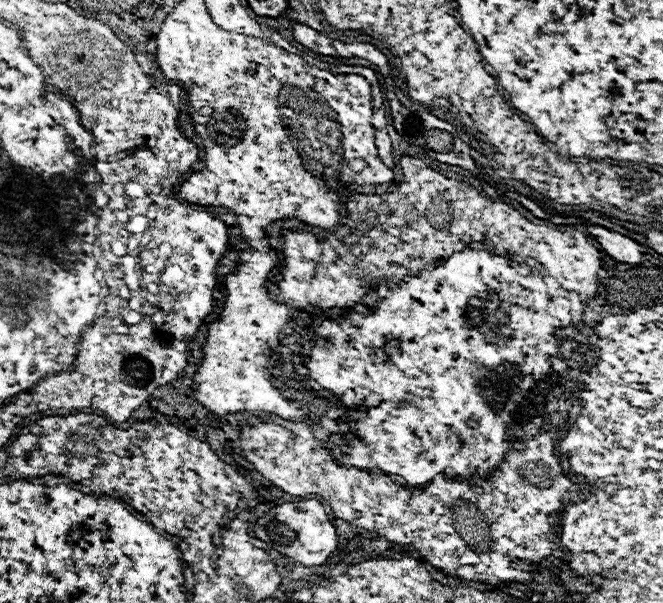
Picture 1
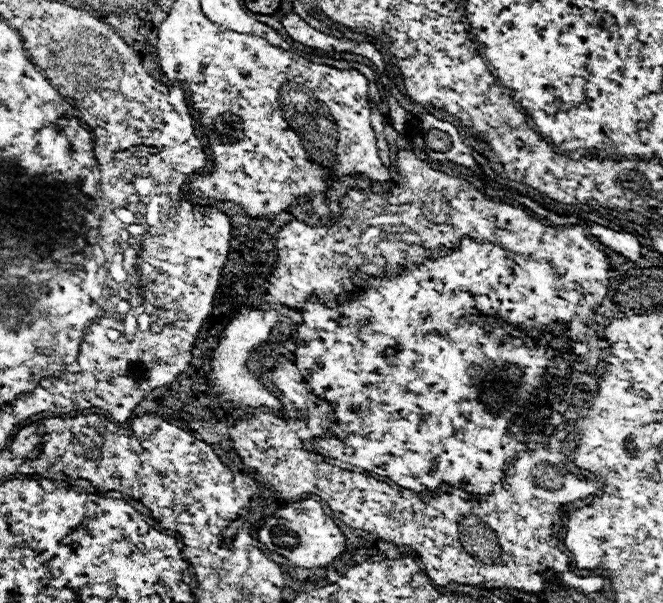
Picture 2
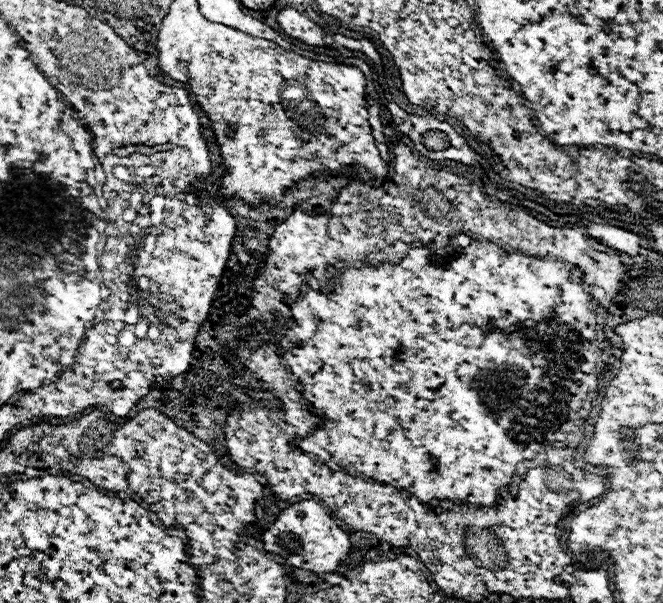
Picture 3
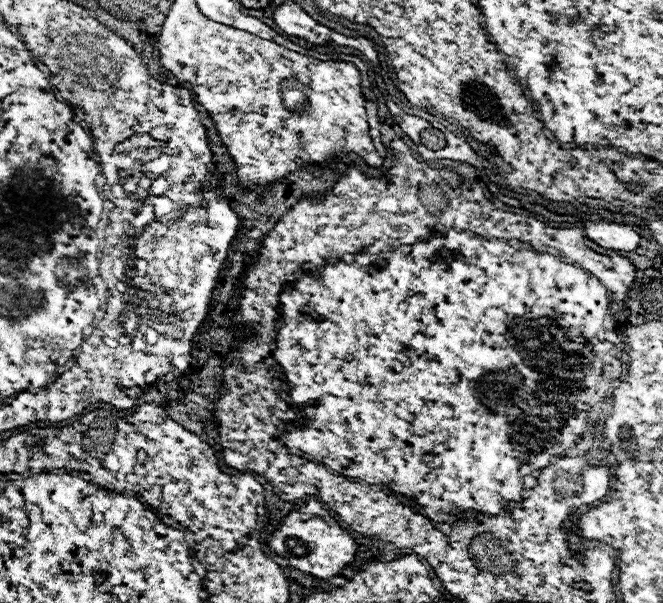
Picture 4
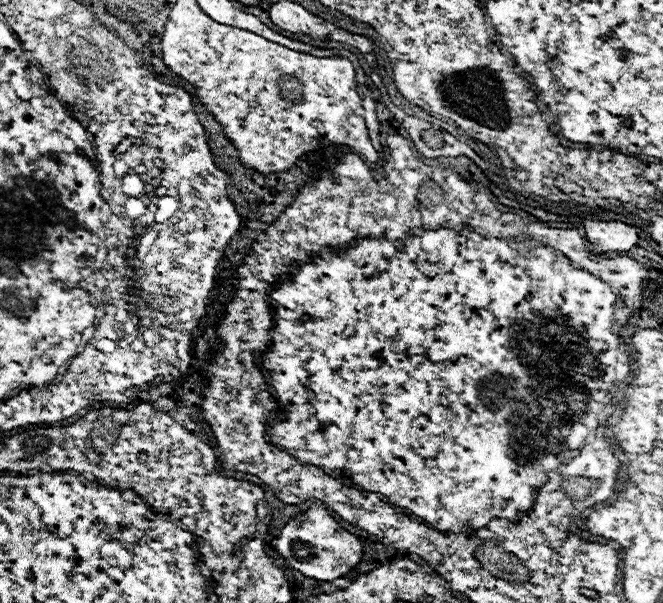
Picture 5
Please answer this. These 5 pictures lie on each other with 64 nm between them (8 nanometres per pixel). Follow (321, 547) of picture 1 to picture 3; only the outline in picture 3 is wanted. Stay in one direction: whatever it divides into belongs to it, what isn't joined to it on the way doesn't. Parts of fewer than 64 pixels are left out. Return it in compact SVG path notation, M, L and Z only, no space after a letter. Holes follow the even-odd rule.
M302 500L286 510L280 512L276 522L264 532L264 550L274 552L288 560L288 564L310 570L316 574L330 574L336 572L340 562L350 552L350 536L326 514L324 506L314 500Z

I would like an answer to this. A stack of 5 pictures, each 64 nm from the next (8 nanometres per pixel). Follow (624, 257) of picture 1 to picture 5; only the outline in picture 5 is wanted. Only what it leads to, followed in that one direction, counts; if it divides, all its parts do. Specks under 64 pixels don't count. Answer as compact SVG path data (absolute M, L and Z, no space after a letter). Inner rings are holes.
M584 220L584 230L586 230L586 240L598 252L628 252L638 242L636 230L622 222Z

